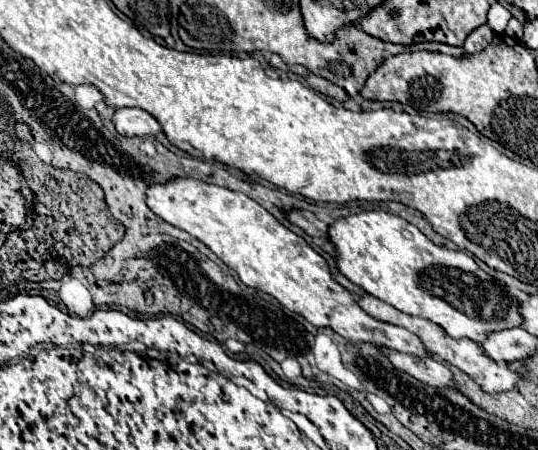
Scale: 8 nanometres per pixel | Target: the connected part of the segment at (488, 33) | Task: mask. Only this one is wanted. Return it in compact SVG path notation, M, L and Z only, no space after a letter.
M481 25L469 33L469 37L463 43L463 49L467 53L479 53L493 41L493 37L495 37L495 31L489 25Z

